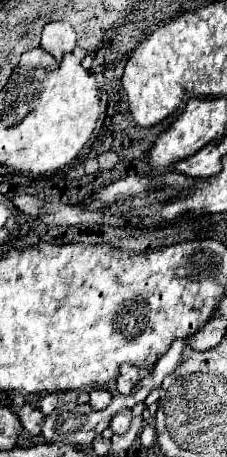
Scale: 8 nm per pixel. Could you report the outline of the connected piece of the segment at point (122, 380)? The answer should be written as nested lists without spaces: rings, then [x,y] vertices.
[[[130,365],[122,367],[122,375],[118,377],[118,385],[116,385],[118,391],[122,395],[128,395],[136,387],[136,383],[138,383],[138,369],[130,367]]]

